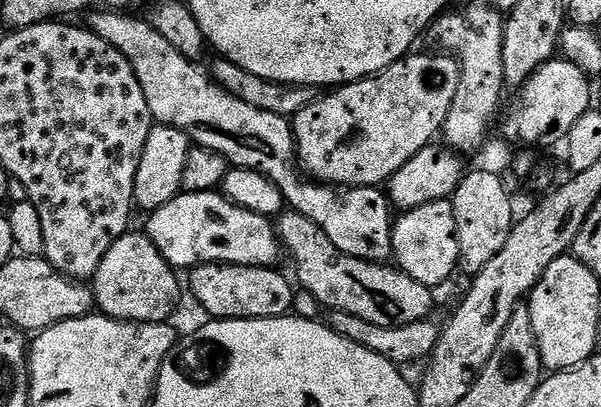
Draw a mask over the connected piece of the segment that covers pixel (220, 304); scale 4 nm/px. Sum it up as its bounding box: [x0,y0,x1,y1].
[188,265,296,321]

